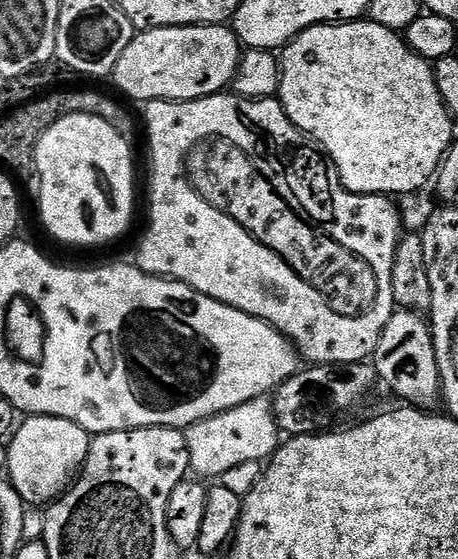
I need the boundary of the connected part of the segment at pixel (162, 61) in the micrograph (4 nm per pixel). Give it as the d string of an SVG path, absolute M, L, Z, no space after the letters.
M227 23L187 24L181 28L137 31L118 58L114 81L132 100L197 100L229 87L242 55L242 45Z

